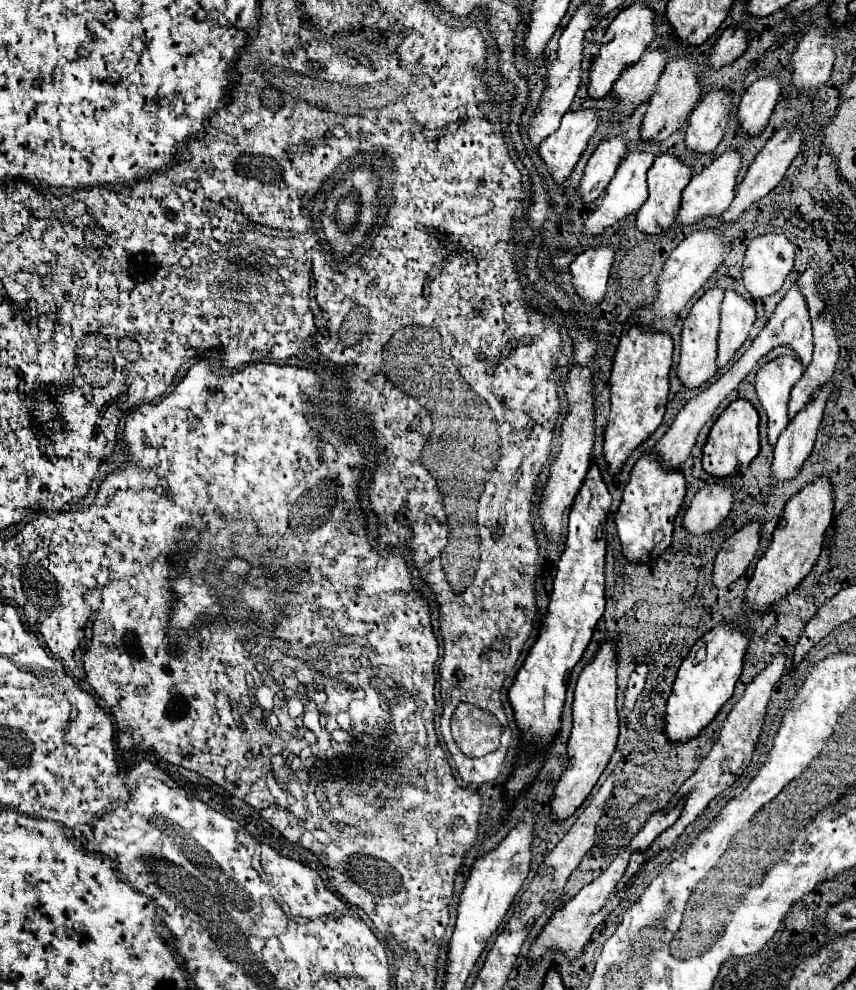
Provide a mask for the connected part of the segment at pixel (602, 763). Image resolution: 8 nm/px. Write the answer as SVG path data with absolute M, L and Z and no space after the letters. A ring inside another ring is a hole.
M605 640L593 660L583 668L575 686L575 700L573 700L573 730L567 742L569 766L563 772L553 798L551 798L551 812L555 818L563 820L571 816L583 800L591 794L593 786L597 784L601 772L605 770L609 758L613 756L615 742L619 736L619 716L617 716L617 654L615 642Z

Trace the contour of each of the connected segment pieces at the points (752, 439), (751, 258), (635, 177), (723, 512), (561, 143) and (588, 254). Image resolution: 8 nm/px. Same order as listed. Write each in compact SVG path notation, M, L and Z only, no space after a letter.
M745 398L733 400L721 416L715 420L707 444L703 448L703 468L707 474L725 478L731 474L737 474L749 466L749 462L757 456L759 452L759 414L753 408L753 404Z
M769 232L769 234L753 238L747 246L745 262L743 262L743 284L747 292L755 298L775 294L783 286L785 276L793 270L793 260L795 260L795 246L785 234Z
M631 150L631 152L627 152L627 156L621 160L621 164L617 168L615 178L611 180L611 184L609 184L609 188L605 192L607 198L603 198L601 206L585 220L585 228L583 228L585 234L591 234L591 236L601 234L607 226L613 226L619 218L623 218L623 216L627 216L631 212L637 212L645 204L645 200L649 196L647 170L651 168L653 160L655 160L655 154L647 152L647 150Z
M721 480L701 488L695 494L689 510L685 512L683 524L693 534L709 532L729 516L731 508L733 508L733 488L725 480Z
M595 108L567 112L561 120L559 130L541 142L539 154L545 160L547 168L553 172L557 184L565 182L571 174L589 138L595 134L601 122L599 114L601 112Z
M609 242L581 252L569 266L577 294L591 308L595 308L605 296L605 284L613 262L615 262L615 246Z

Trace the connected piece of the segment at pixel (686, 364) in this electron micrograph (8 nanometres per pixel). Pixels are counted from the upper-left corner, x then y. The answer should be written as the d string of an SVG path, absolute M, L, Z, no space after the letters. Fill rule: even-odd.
M723 288L707 290L691 308L683 332L681 332L681 360L679 360L679 378L685 386L697 388L705 384L717 372L717 334L719 334L719 320L721 320L721 302L723 302Z

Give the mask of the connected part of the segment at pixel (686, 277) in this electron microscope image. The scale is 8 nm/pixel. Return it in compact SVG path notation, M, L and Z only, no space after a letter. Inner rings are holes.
M701 228L691 232L669 256L669 260L663 266L663 272L657 280L657 300L653 302L653 312L659 318L679 314L689 298L703 288L703 284L717 272L717 268L723 264L727 254L731 252L729 238L715 228Z

